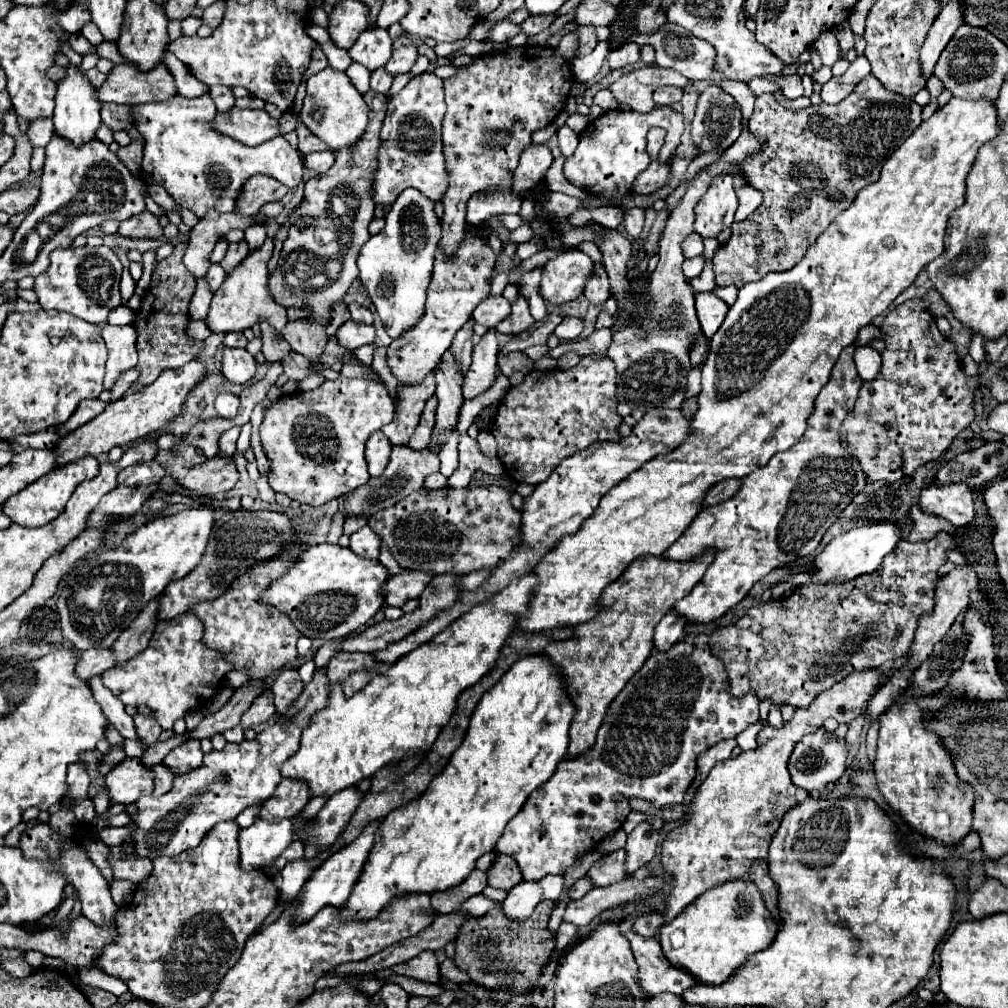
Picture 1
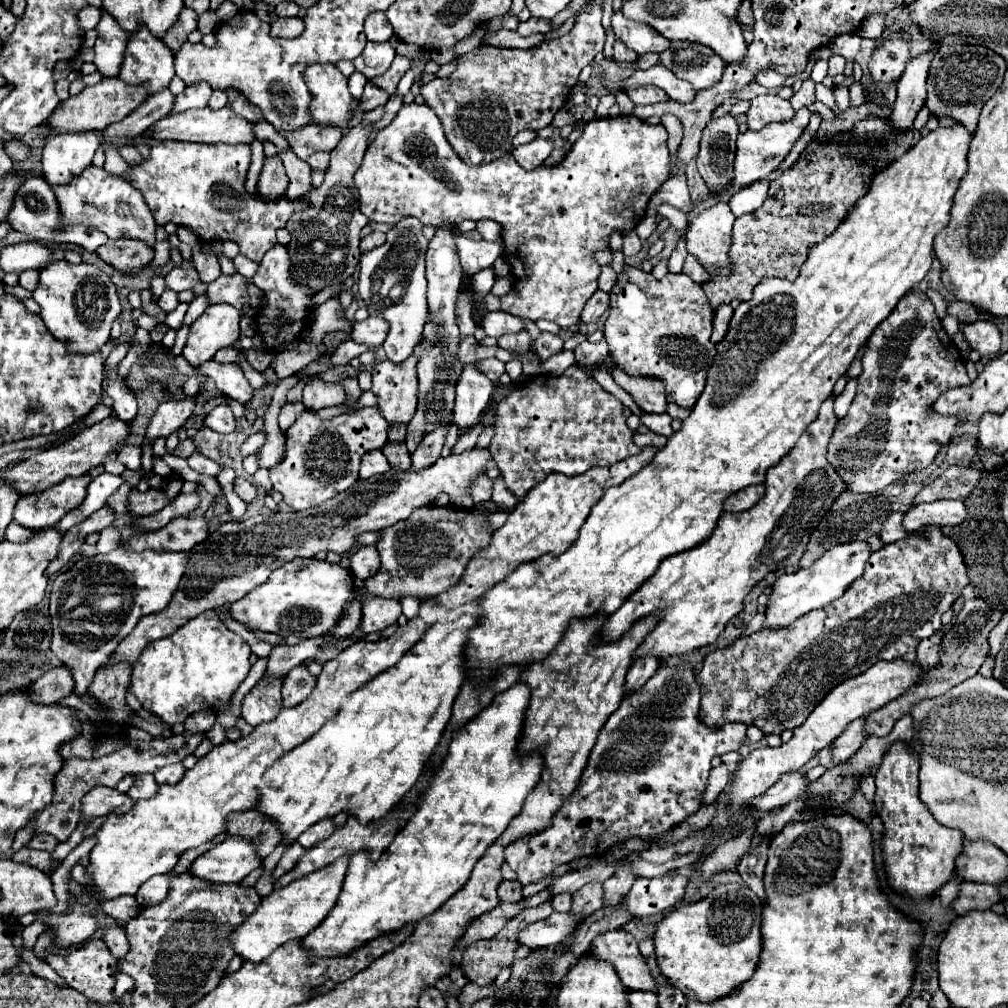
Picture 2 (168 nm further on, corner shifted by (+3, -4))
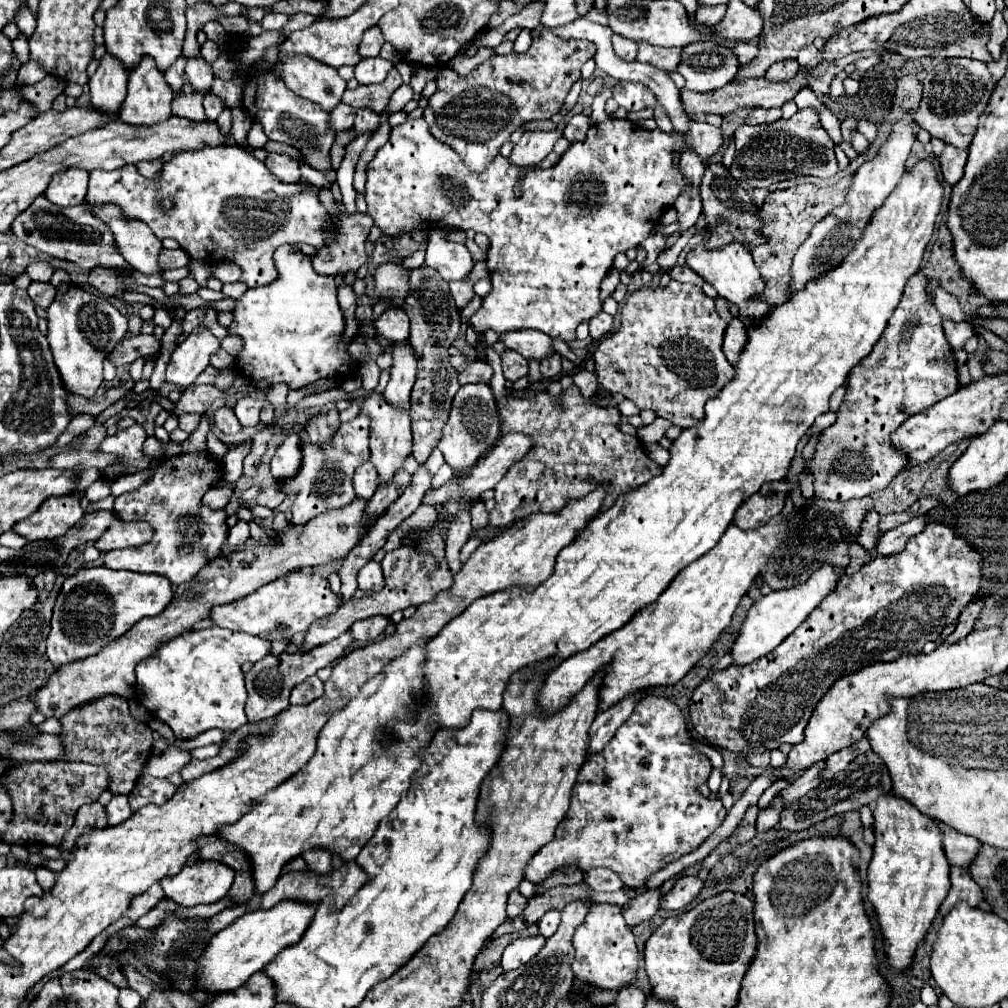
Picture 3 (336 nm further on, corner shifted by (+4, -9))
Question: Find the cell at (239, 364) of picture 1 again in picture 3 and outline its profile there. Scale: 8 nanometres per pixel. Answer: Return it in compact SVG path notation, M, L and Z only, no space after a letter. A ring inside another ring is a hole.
M242 399L234 407L234 413L244 427L254 427L254 425L258 425L258 415L260 415L262 407L264 407L264 403L258 399Z

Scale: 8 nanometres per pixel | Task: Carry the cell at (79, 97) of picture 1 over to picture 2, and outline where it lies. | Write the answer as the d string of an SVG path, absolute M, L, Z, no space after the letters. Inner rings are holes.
M83 130L79 134L59 134L59 132L49 134L49 138L45 140L45 148L43 148L45 180L49 184L69 184L73 176L81 174L93 162L93 154L97 148L99 148L97 130Z

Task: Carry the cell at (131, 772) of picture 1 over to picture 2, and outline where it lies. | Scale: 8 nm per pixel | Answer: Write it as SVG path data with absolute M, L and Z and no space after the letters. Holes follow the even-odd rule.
M95 786L83 798L83 818L91 820L97 816L107 816L109 812L115 810L131 810L133 804L135 802L125 792L119 792L117 788Z

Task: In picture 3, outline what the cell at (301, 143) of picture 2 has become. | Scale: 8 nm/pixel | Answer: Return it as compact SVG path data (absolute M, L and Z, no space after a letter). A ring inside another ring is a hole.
M340 103L332 113L330 113L330 125L334 131L346 131L354 125L354 115L356 115L356 109L346 105L346 103Z

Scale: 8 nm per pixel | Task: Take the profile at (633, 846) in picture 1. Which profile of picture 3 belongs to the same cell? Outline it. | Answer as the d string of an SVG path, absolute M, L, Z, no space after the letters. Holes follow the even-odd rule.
M596 903L586 915L584 923L578 925L572 937L572 945L576 949L576 955L572 959L572 971L580 981L600 989L620 989L636 979L638 949L634 943L634 935L624 923L620 907Z

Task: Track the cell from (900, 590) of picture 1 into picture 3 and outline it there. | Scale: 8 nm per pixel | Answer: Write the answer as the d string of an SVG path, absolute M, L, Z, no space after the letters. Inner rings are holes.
M928 523L922 533L914 535L910 539L910 543L906 545L906 549L902 553L892 555L892 557L872 559L866 565L862 565L862 569L842 575L842 579L838 581L838 587L810 613L810 619L806 619L806 623L802 623L802 627L798 627L798 631L794 631L794 635L790 635L790 639L784 639L782 645L772 651L772 655L766 655L764 659L758 659L756 663L752 663L748 667L732 667L730 665L728 669L724 669L720 673L712 673L708 683L700 683L700 687L696 687L696 691L690 699L690 725L692 725L692 729L698 733L698 737L702 741L708 741L708 745L712 745L716 749L726 749L726 751L736 753L736 755L756 755L756 753L778 749L782 743L790 743L790 745L800 743L804 739L804 727L808 725L808 719L810 719L816 703L822 699L822 695L832 687L832 683L836 679L840 679L848 673L854 673L856 669L862 669L866 665L878 663L878 661L894 661L904 653L920 653L928 641L938 641L942 629L956 623L958 615L964 611L964 607L976 597L976 593L980 589L980 579L982 579L980 563L982 563L982 559L978 559L978 551L974 551L974 547L970 547L966 543L966 539L958 537L954 529L950 529L944 523Z

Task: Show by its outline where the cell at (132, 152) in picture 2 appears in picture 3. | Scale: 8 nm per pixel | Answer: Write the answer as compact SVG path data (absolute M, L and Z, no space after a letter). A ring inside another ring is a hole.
M154 159L154 161L142 161L136 165L138 167L138 171L142 173L144 177L148 177L148 179L154 179L154 177L158 177L158 173L160 173L160 169L162 169L162 159Z

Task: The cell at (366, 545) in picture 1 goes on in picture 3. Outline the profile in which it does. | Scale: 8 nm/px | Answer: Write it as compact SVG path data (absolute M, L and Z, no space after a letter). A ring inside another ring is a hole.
M370 561L360 573L358 573L358 587L362 591L380 591L384 587L382 567L376 561Z

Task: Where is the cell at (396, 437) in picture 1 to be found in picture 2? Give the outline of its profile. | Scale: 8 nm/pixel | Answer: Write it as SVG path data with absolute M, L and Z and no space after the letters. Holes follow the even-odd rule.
M387 442L381 450L383 450L383 454L387 456L387 460L393 468L401 468L401 470L411 468L411 456L407 452L405 442Z

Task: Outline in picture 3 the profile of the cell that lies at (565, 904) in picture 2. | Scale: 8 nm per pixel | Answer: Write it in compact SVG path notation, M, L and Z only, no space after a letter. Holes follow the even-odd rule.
M548 911L540 921L538 921L538 935L548 939L556 927L560 925L560 911Z

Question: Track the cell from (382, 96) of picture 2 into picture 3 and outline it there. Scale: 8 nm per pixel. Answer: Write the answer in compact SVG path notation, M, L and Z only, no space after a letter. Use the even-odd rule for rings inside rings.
M358 109L354 131L358 135L362 135L362 133L374 133L376 129L378 129L378 115L370 109Z

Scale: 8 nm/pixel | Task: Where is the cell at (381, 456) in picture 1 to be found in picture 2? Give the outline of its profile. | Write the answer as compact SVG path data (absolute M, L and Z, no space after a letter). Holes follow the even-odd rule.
M369 450L363 458L361 458L361 468L359 468L359 478L369 478L375 474L385 474L391 468L391 464L387 462L385 454L381 450Z

